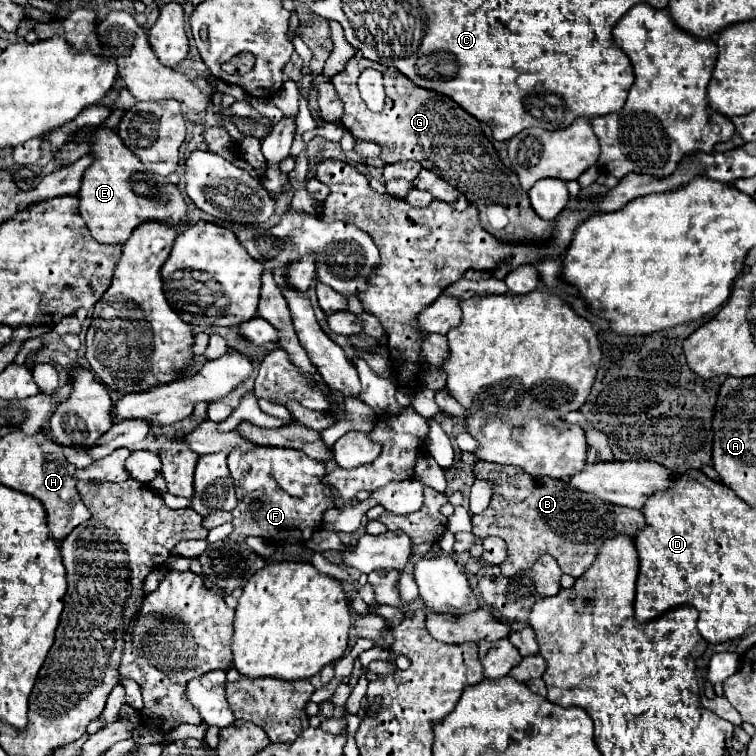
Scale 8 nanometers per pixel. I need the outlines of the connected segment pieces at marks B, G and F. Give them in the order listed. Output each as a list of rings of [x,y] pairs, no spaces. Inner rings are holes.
[[[478,460],[472,468],[478,480],[494,484],[490,506],[476,514],[476,528],[472,534],[480,540],[486,536],[498,536],[508,546],[508,556],[500,564],[502,576],[510,578],[530,568],[542,554],[554,556],[560,570],[572,578],[580,578],[596,558],[596,550],[616,534],[634,536],[644,528],[644,516],[640,510],[606,504],[596,496],[578,492],[566,480],[554,480],[548,476],[530,476],[514,466],[502,466]]]
[[[350,58],[344,72],[336,74],[332,78],[334,88],[338,90],[340,100],[344,102],[344,128],[362,140],[370,140],[380,144],[382,148],[382,162],[404,162],[404,160],[416,160],[424,162],[422,168],[432,170],[440,178],[448,180],[456,190],[460,190],[470,204],[474,204],[480,212],[480,222],[486,232],[496,236],[502,242],[508,244],[520,244],[520,242],[542,242],[550,240],[552,236],[552,222],[546,222],[536,216],[536,212],[530,208],[528,194],[522,190],[518,176],[504,168],[500,162],[494,146],[480,130],[480,122],[470,116],[466,110],[462,110],[454,100],[450,100],[444,94],[430,92],[426,88],[418,88],[412,80],[402,76],[396,68],[370,62],[364,58]],[[374,68],[384,76],[384,88],[386,88],[386,106],[382,112],[374,114],[368,110],[366,102],[360,98],[358,92],[358,76],[362,70]],[[490,206],[502,208],[504,224],[492,226],[490,224]]]
[[[256,446],[248,454],[232,450],[228,454],[228,470],[234,478],[238,498],[232,510],[234,532],[228,536],[234,542],[244,542],[248,536],[286,544],[308,542],[312,534],[322,528],[324,512],[336,504],[332,488],[322,484],[326,466],[318,460],[310,460],[302,450],[266,446]]]

